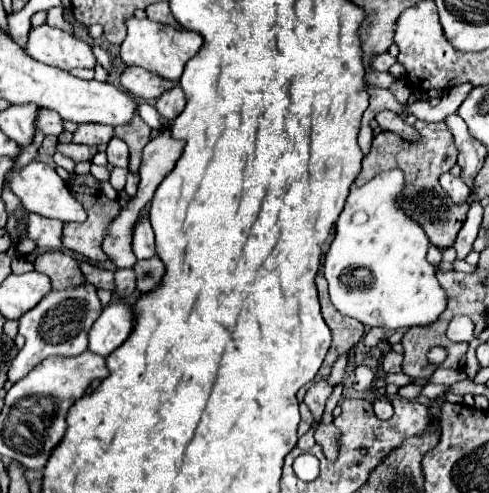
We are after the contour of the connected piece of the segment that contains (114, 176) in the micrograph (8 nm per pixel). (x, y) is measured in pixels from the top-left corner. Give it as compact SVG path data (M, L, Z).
M113 169L113 171L111 171L111 177L109 177L109 183L113 185L113 189L123 191L123 187L125 187L125 177L127 177L127 169Z

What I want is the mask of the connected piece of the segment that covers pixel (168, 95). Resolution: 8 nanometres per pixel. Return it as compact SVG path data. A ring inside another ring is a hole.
M173 85L161 97L155 99L155 109L169 121L173 121L183 111L183 107L185 99L183 99L183 89L179 85Z

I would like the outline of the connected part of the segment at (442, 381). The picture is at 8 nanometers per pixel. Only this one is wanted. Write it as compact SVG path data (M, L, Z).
M439 367L431 377L429 377L429 385L453 385L457 381L467 379L465 371L449 371L445 367Z

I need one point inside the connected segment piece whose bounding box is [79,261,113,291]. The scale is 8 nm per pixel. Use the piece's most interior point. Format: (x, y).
(102, 279)

